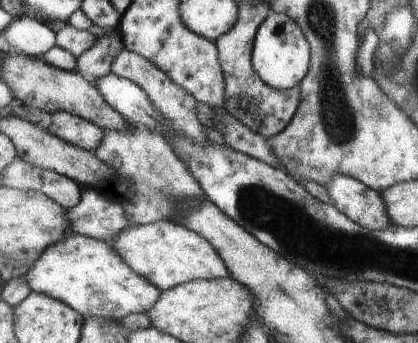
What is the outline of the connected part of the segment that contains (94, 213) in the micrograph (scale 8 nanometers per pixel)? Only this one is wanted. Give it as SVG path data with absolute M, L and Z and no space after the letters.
M83 189L80 202L67 209L72 232L107 243L133 223L126 218L124 208L114 203L96 189Z

